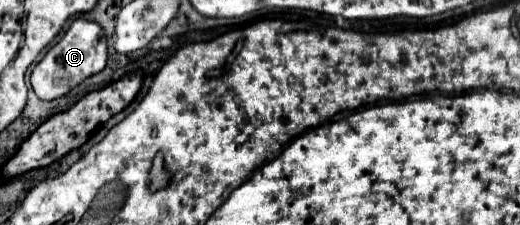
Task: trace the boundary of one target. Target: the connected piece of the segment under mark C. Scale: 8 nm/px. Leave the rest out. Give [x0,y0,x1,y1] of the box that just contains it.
[31,18,107,100]

